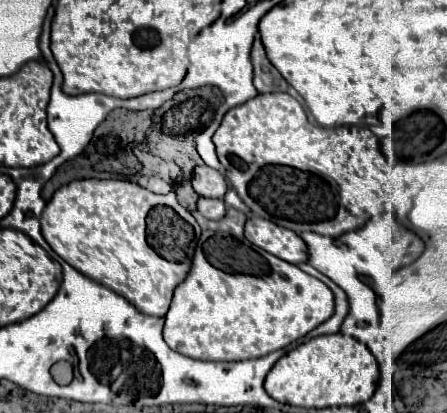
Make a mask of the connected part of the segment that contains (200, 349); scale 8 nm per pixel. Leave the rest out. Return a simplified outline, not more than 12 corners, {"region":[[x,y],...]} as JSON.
{"region":[[203,230],[163,338],[259,358],[331,318],[321,280]]}

